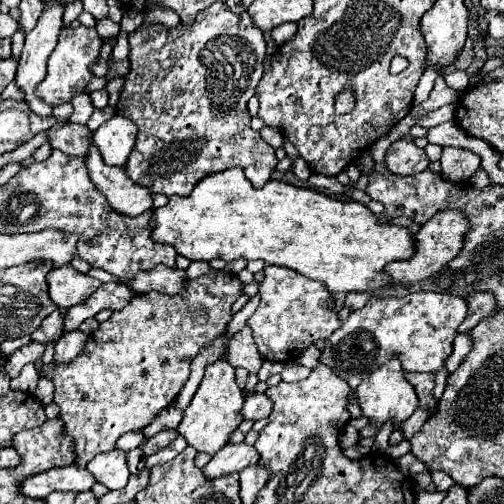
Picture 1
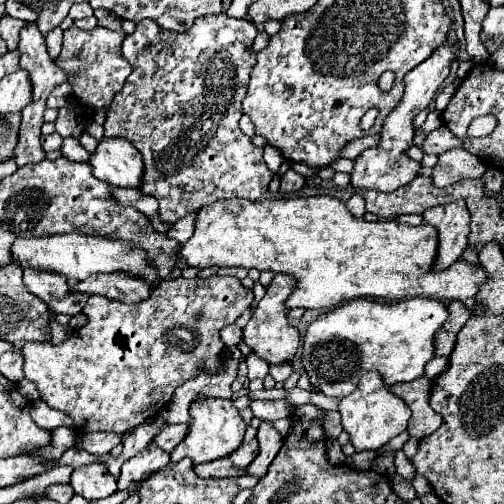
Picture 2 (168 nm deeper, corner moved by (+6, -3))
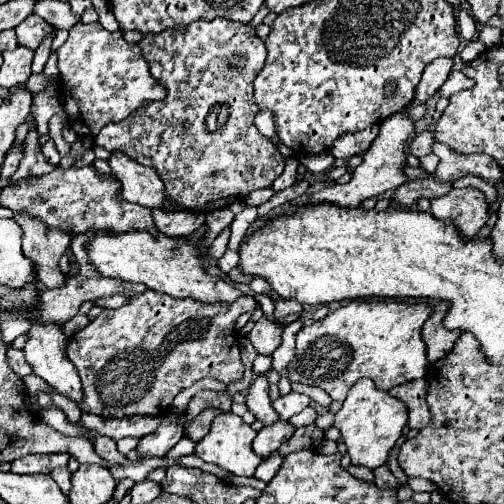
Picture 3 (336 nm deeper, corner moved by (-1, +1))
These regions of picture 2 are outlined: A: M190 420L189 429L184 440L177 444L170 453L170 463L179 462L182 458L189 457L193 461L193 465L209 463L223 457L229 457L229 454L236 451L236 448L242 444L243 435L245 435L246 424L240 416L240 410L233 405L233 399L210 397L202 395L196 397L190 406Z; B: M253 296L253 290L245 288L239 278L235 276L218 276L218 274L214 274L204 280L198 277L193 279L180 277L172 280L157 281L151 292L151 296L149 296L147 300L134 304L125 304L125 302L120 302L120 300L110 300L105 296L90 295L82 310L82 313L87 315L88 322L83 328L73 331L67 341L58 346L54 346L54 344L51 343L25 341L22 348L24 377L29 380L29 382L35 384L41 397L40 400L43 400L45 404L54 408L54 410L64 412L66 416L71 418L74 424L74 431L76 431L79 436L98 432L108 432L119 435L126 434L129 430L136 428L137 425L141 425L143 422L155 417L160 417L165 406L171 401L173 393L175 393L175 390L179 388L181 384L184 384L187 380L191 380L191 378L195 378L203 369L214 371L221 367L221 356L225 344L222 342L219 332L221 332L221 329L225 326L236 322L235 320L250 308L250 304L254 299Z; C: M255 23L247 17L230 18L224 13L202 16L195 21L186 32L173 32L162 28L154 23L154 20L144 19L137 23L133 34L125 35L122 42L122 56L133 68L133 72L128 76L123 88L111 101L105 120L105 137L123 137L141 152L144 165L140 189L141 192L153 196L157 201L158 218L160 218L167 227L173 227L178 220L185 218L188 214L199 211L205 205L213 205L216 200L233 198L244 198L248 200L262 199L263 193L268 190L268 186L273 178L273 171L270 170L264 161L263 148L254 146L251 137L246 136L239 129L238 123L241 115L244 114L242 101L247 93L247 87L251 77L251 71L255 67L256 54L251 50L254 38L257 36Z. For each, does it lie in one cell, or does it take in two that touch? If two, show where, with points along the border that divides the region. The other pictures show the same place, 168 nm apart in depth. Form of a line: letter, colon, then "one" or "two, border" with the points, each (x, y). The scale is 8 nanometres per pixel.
A: one
B: one
C: one

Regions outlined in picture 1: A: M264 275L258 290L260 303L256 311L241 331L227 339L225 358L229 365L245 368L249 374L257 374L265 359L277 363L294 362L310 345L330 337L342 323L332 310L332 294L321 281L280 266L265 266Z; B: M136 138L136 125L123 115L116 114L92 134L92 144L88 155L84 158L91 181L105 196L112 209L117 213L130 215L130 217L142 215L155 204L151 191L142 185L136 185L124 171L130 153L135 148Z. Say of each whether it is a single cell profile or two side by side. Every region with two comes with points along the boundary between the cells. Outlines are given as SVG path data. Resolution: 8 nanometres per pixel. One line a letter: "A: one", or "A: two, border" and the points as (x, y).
A: two, border (246, 325), (250, 329), (254, 343), (263, 360)
B: two, border (92, 143), (105, 163), (123, 168)

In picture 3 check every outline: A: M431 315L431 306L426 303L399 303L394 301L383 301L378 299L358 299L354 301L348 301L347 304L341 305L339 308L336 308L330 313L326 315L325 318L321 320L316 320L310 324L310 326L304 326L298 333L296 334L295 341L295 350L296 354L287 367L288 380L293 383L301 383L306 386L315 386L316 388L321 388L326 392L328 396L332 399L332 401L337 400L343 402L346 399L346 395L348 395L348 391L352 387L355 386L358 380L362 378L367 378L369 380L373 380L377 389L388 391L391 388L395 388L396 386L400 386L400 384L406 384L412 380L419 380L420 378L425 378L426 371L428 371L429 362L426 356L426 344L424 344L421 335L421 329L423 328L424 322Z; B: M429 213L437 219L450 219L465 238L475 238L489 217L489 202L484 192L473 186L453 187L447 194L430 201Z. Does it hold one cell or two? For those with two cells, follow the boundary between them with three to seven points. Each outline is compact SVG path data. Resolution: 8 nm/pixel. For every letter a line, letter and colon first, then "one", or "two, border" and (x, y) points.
A: one
B: one

